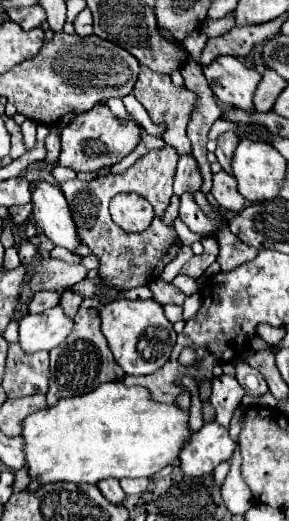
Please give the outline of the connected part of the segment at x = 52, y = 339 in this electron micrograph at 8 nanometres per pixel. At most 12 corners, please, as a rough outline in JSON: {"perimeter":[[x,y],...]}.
{"perimeter":[[56,306],[20,320],[20,348],[50,352],[74,322]]}

